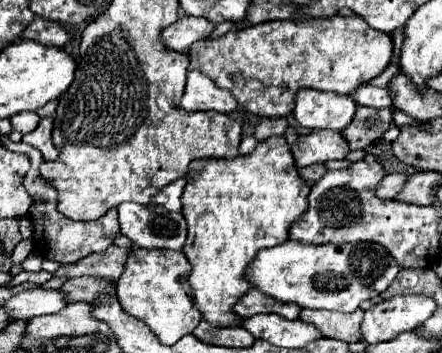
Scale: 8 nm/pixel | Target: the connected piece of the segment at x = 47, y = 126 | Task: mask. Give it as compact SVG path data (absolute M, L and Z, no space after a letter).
M42 119L40 125L32 133L26 133L22 141L36 147L44 155L46 161L54 161L58 157L58 151L56 151L54 143L52 143L50 133L52 133L52 119Z

